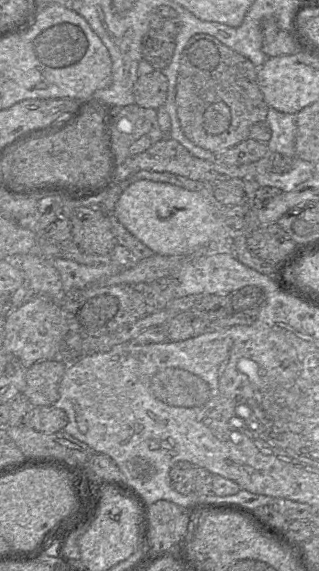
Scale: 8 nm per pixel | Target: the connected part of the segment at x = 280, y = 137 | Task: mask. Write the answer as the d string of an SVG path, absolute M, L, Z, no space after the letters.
M269 108L266 122L271 128L271 138L267 143L270 152L295 157L296 114L287 114Z

